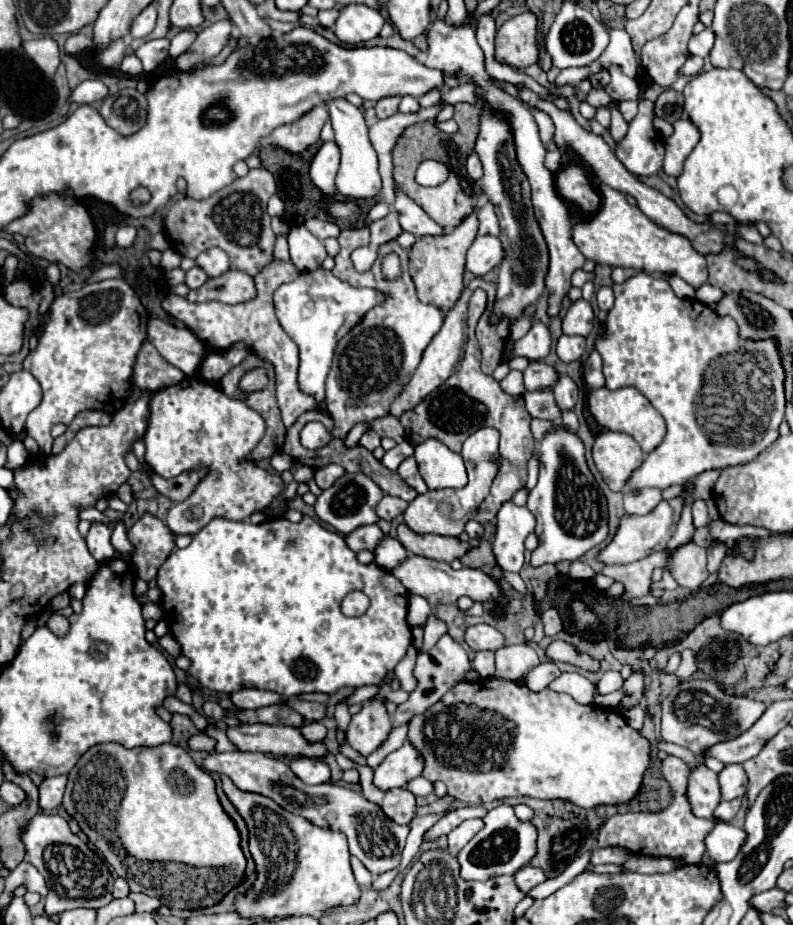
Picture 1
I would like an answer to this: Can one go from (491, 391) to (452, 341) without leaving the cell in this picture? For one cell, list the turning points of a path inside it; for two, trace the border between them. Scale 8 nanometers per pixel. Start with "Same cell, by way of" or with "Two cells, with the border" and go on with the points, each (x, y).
Two cells, with the border (439, 388), (445, 380), (448, 380), (460, 369), (463, 349), (465, 347), (465, 323), (468, 315), (468, 305)

